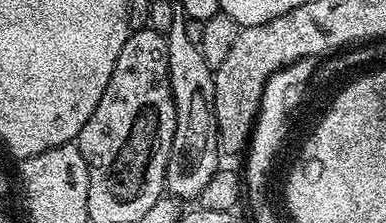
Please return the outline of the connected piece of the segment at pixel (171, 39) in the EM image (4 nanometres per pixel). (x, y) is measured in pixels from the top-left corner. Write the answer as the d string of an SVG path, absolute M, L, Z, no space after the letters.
M173 18L173 26L165 35L169 54L169 82L177 114L165 192L180 202L194 201L221 168L219 127L215 117L215 74L209 62L205 62L202 50L189 42L189 37L185 35L185 19Z

